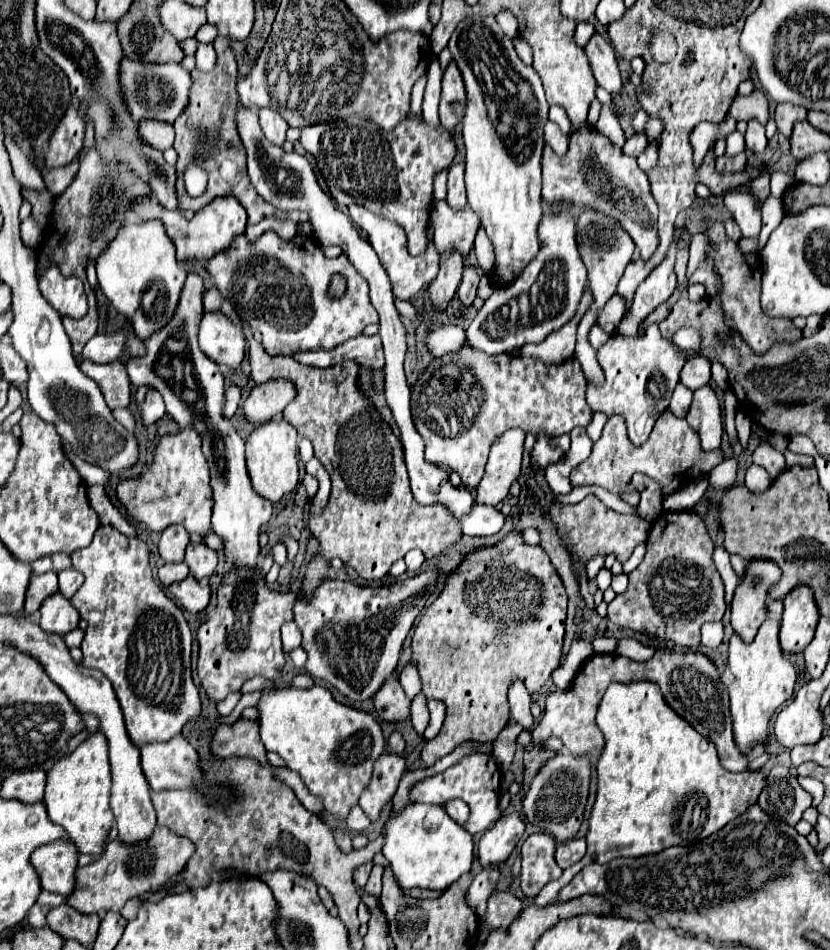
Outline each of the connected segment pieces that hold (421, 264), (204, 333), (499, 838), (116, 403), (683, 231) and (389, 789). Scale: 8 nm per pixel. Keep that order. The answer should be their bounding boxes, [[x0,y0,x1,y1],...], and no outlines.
[[349,204,439,300],[199,312,245,370],[479,814,525,866],[79,360,133,410],[617,226,691,336],[359,754,407,820]]

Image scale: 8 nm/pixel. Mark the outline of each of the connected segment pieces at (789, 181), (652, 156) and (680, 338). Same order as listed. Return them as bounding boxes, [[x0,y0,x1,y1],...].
[[771,171,795,198],[637,144,659,172],[673,328,701,353]]

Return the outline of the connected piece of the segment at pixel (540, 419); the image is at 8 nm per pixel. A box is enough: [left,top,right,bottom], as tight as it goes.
[411,344,593,490]

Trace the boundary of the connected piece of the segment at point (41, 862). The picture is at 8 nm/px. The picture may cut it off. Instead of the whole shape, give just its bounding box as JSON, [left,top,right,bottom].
[31,838,77,896]

